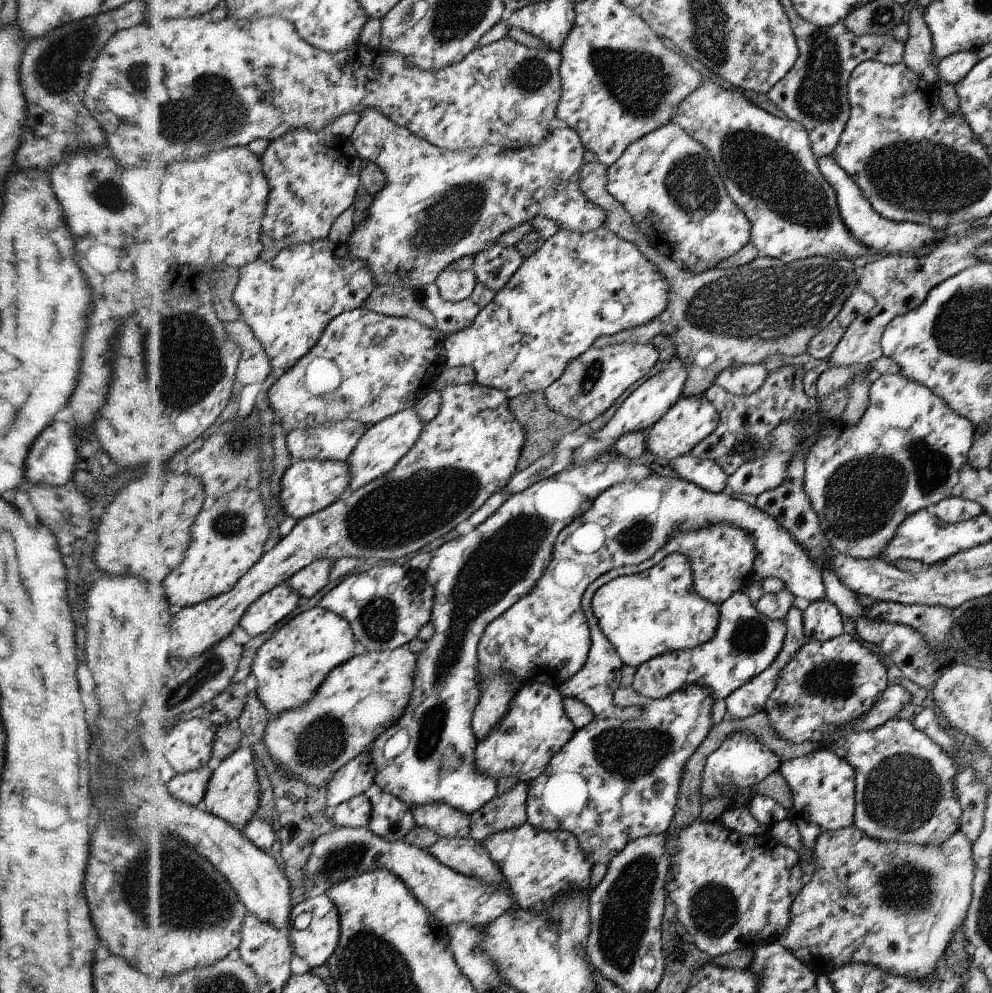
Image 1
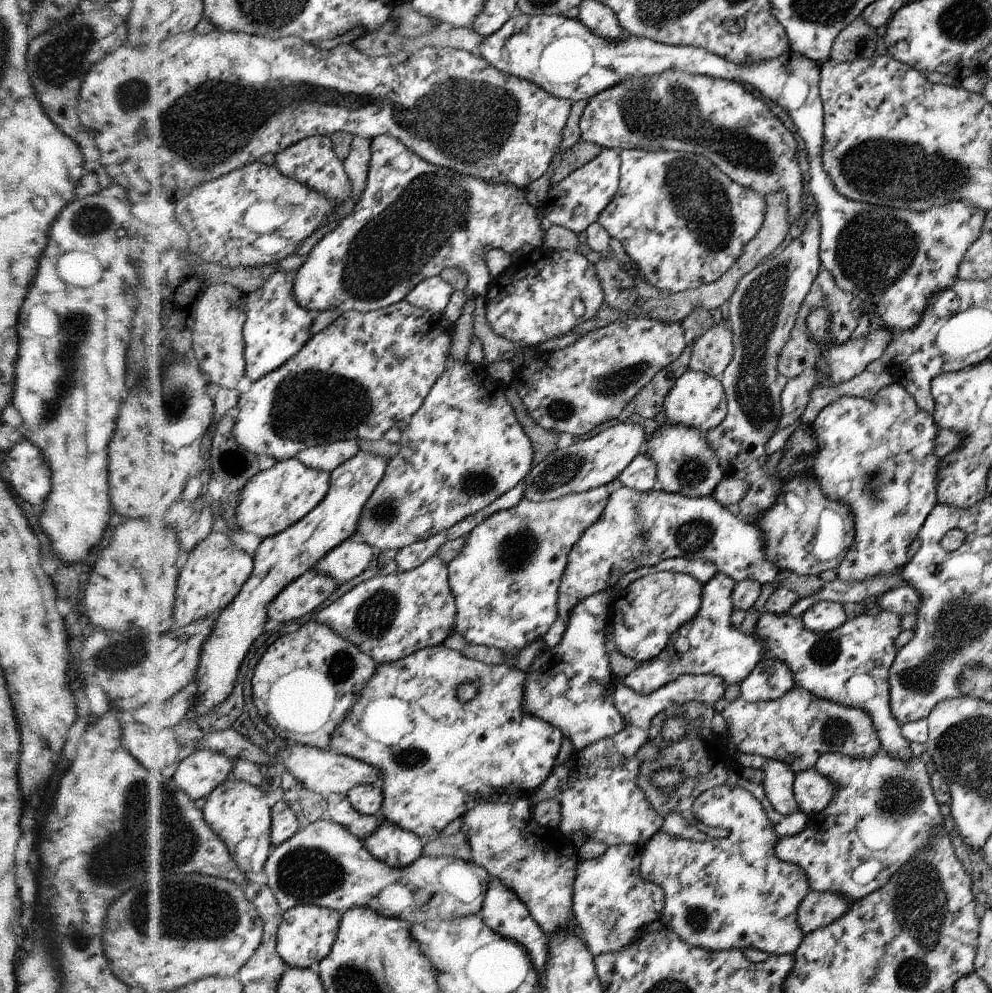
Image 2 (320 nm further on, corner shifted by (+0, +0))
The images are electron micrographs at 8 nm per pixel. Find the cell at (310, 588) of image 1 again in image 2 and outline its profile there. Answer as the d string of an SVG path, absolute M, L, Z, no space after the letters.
M356 536L334 549L318 564L316 570L324 574L328 573L340 584L344 584L364 574L370 568L376 555L377 549L373 544Z

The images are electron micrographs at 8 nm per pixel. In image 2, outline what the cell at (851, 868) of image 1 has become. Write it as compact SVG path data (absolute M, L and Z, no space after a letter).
M810 890L797 910L797 923L804 936L824 928L847 913L851 904L841 894Z

